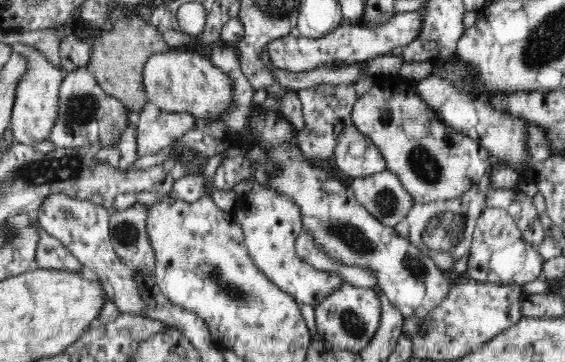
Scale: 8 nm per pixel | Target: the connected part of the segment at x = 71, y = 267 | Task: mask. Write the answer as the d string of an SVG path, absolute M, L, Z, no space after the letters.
M34 215L33 222L38 227L40 240L38 240L37 249L35 252L35 267L64 270L64 271L82 271L87 273L87 277L93 277L83 266L83 264L72 254L66 246L62 245L56 238L52 238L46 234L37 221Z

